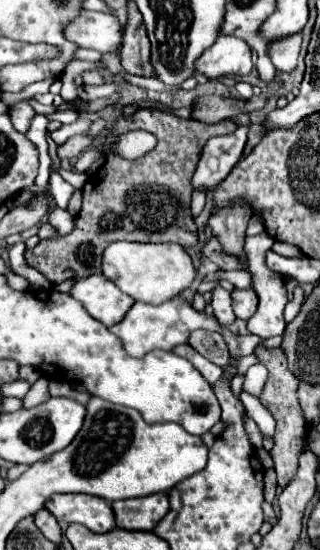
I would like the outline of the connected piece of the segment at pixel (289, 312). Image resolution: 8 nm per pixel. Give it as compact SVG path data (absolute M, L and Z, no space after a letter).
M296 286L296 288L294 288L294 300L290 300L290 302L288 302L288 308L284 310L284 320L286 320L286 324L298 314L300 306L302 306L302 288Z

